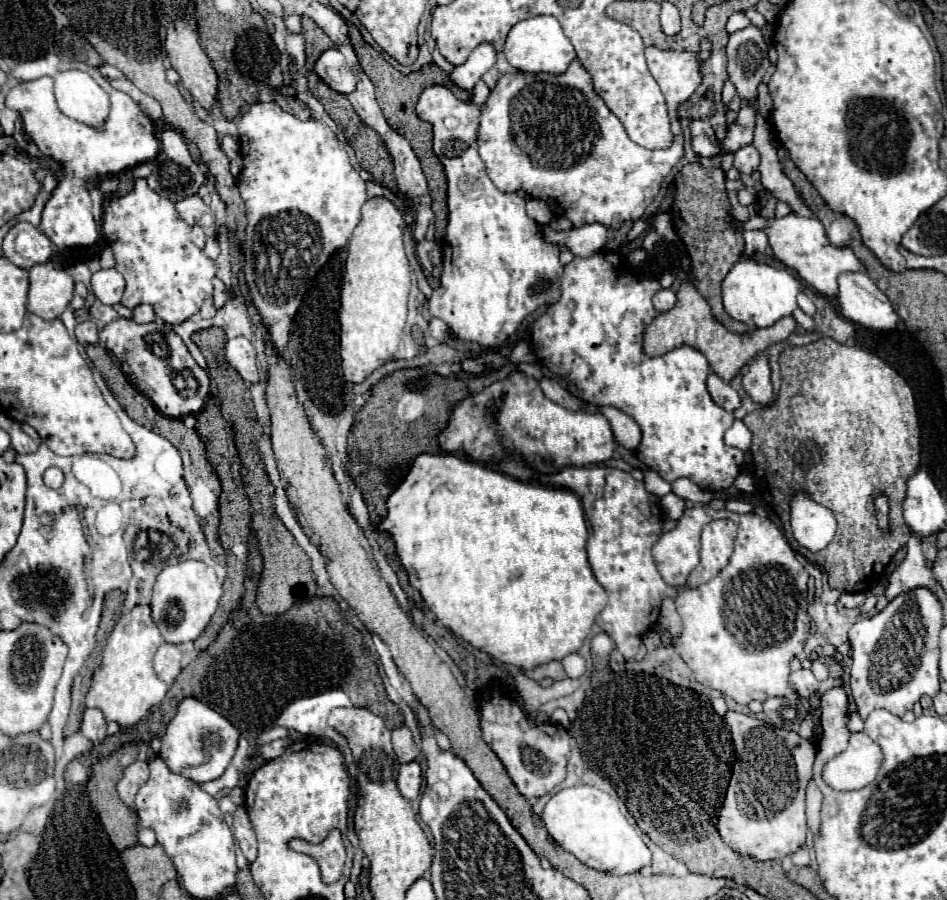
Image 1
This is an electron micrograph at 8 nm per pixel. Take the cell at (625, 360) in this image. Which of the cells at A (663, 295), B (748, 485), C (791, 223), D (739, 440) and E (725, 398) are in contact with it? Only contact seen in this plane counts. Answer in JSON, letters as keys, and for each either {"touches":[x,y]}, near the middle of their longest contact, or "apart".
{"A":{"touches":[652,301]},"B":{"touches":[735,478]},"C":"apart","D":{"touches":[732,446]},"E":{"touches":[712,398]}}

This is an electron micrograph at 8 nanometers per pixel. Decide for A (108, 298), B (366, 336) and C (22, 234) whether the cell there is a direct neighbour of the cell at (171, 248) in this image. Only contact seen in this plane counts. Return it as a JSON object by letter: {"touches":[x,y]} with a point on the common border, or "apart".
{"A":{"touches":[123,281]},"B":"apart","C":"apart"}

